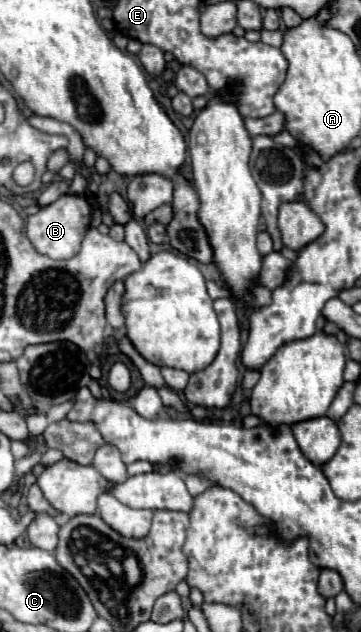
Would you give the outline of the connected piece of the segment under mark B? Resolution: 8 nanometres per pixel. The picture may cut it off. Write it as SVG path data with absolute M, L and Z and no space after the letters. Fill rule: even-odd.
M60 196L54 204L42 206L36 214L26 218L26 234L36 248L36 252L56 258L56 260L66 260L72 258L78 252L78 246L88 230L90 224L90 204L86 202L86 196Z

